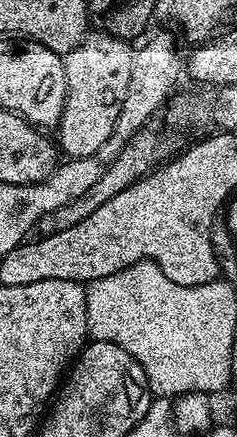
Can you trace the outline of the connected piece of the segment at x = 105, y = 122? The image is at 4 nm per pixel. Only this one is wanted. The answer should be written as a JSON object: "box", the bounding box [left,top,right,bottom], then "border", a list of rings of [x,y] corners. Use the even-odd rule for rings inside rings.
{"box":[56,31,135,158],"border":[[[94,31],[83,37],[71,53],[65,54],[66,98],[62,118],[56,126],[56,141],[67,158],[92,155],[112,134],[117,116],[124,107],[124,97],[128,95],[135,52],[130,45],[129,40]]]}

